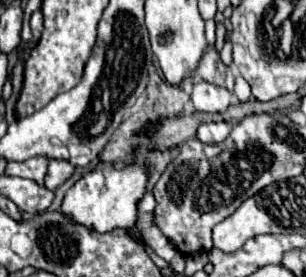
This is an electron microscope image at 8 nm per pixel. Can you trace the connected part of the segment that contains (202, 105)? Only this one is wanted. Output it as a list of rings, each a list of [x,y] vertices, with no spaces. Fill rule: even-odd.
[[[198,81],[194,85],[194,91],[192,91],[192,103],[194,103],[196,111],[222,113],[224,109],[230,107],[230,95],[232,95],[230,91],[220,89],[218,85]]]

